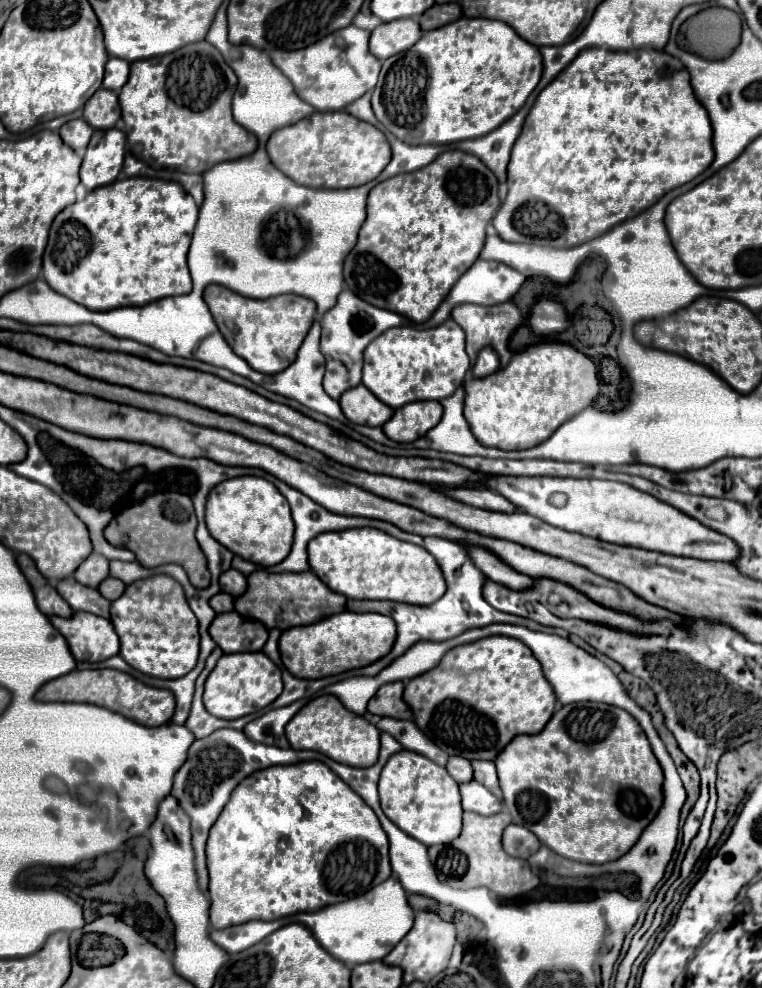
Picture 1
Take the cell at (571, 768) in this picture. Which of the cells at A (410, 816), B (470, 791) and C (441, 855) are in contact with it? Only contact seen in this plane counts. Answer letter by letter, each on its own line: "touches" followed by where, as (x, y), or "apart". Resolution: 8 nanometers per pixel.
A: apart
B: touches (502, 803)
C: touches (508, 814)

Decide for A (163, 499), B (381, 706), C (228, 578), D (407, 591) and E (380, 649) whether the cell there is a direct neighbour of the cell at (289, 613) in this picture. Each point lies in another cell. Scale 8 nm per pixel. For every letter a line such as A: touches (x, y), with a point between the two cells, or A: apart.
A: apart
B: apart
C: touches (245, 589)
D: touches (327, 584)
E: touches (314, 621)

